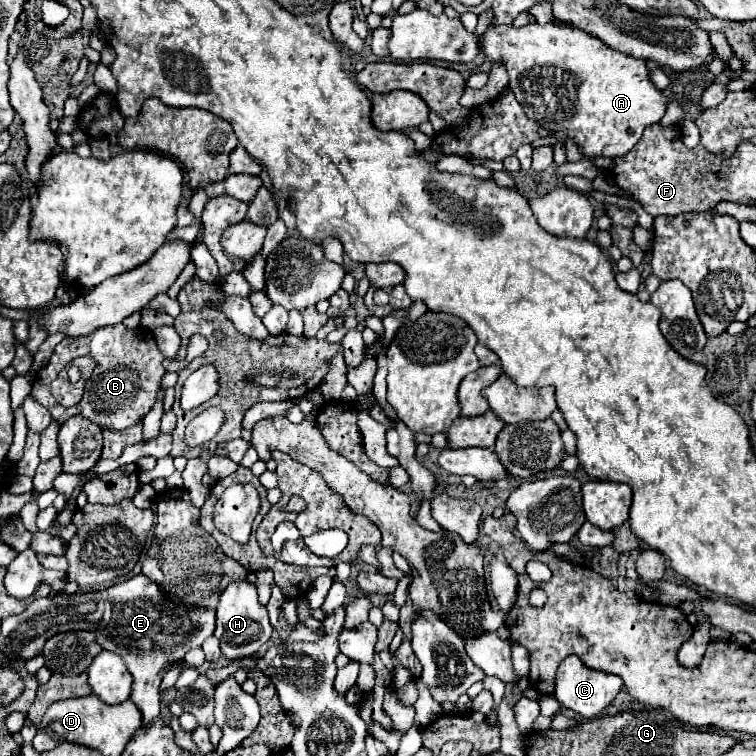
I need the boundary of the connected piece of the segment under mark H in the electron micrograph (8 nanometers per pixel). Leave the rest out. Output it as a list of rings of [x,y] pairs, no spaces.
[[[238,580],[238,582],[228,584],[228,588],[220,594],[220,602],[216,606],[216,632],[214,634],[218,636],[222,654],[228,660],[254,656],[270,640],[272,624],[268,620],[266,606],[262,606],[258,602],[258,594],[256,594],[254,584],[250,584],[246,580]]]

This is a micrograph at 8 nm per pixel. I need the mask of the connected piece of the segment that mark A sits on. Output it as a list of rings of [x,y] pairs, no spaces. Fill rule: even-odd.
[[[528,24],[522,28],[490,26],[480,36],[480,50],[492,62],[506,62],[510,74],[510,88],[516,100],[524,106],[528,118],[552,132],[566,132],[586,156],[624,156],[640,140],[644,128],[660,122],[666,112],[668,98],[650,80],[648,62],[616,52],[602,40],[586,34],[584,30],[556,24]]]

